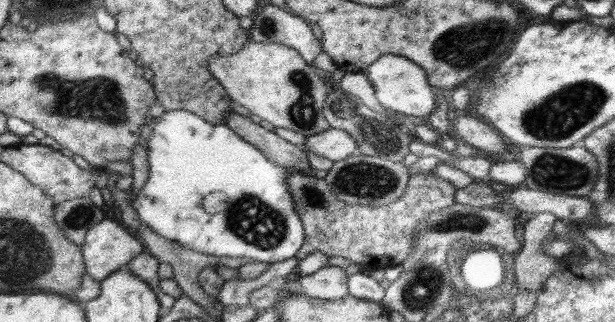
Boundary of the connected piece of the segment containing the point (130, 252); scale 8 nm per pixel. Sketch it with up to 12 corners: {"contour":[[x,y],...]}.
{"contour":[[104,218],[80,247],[97,282],[145,252],[124,225]]}

